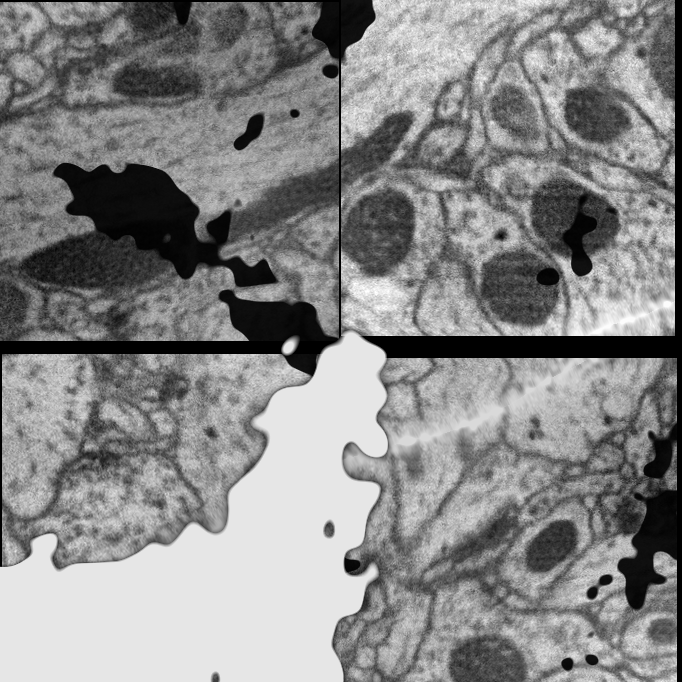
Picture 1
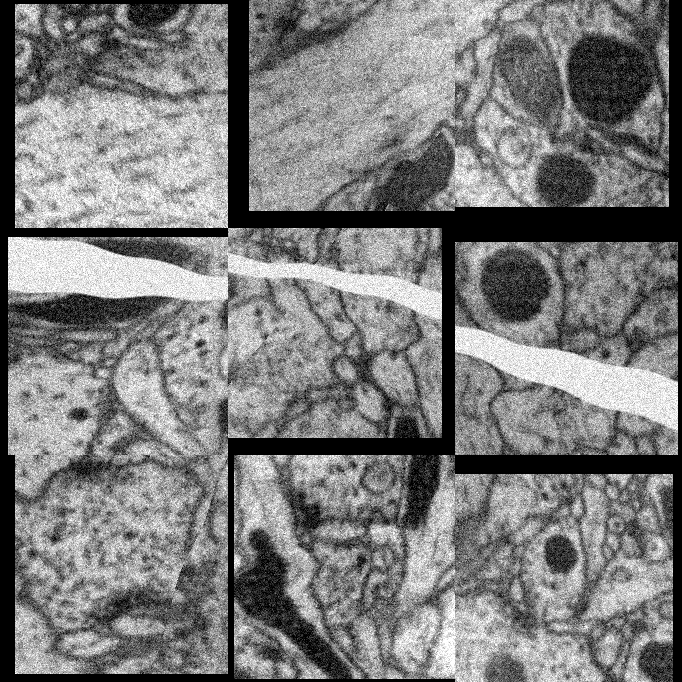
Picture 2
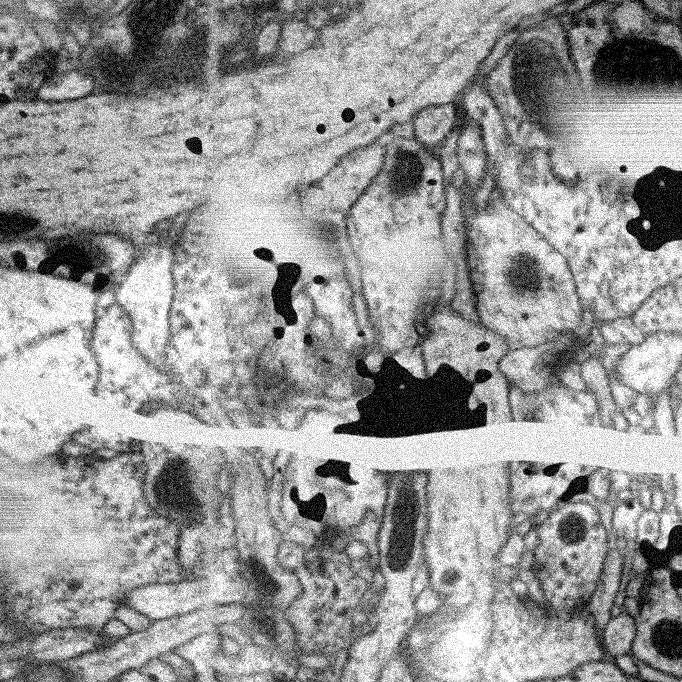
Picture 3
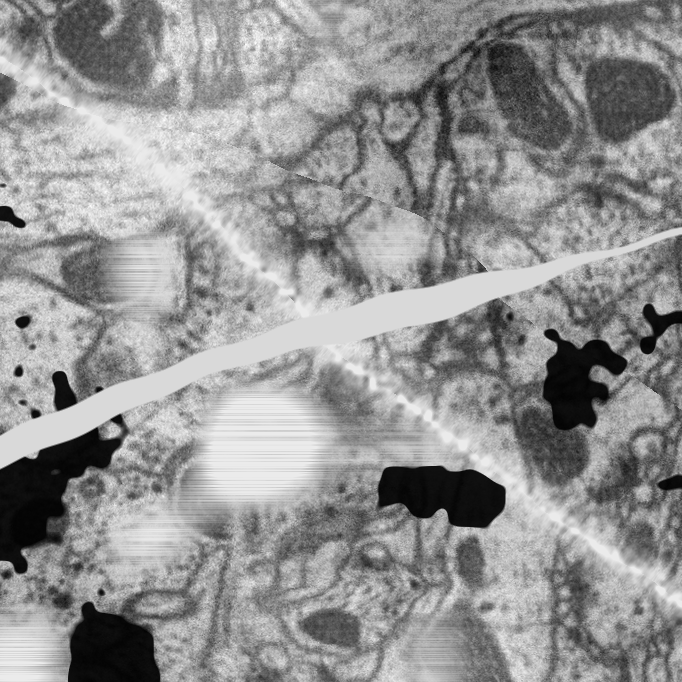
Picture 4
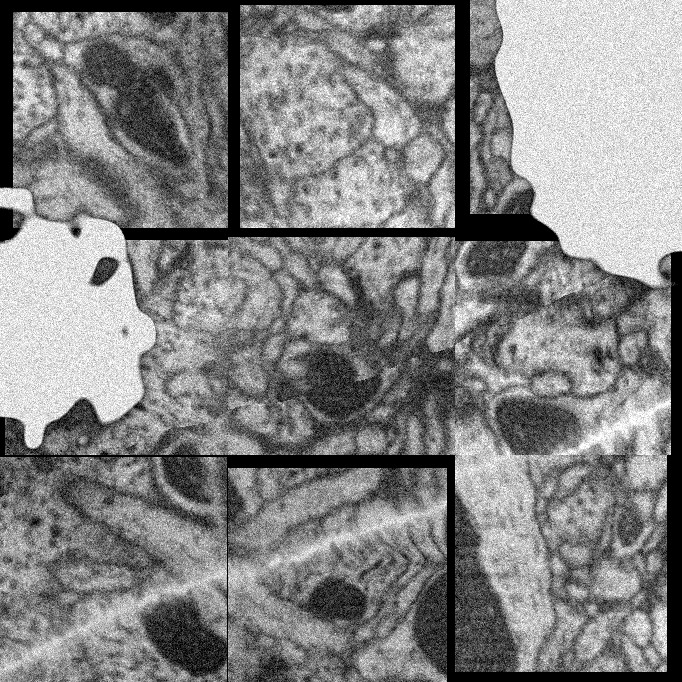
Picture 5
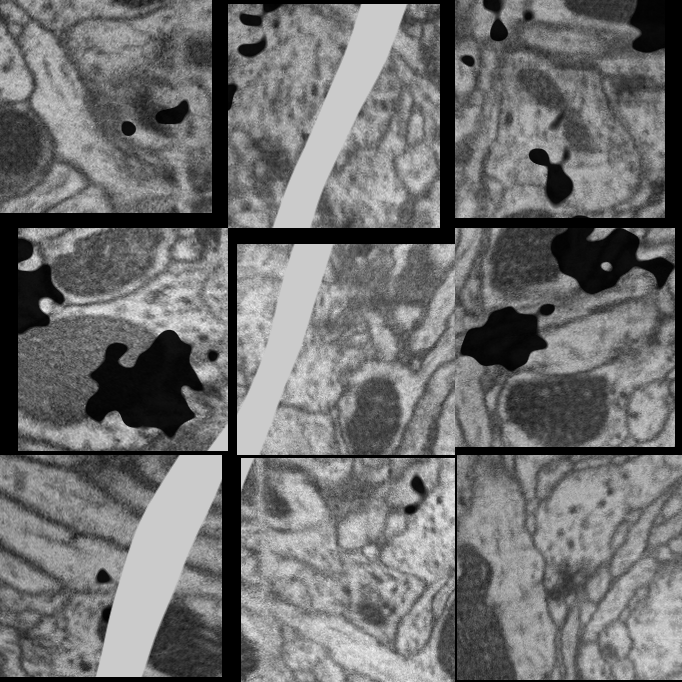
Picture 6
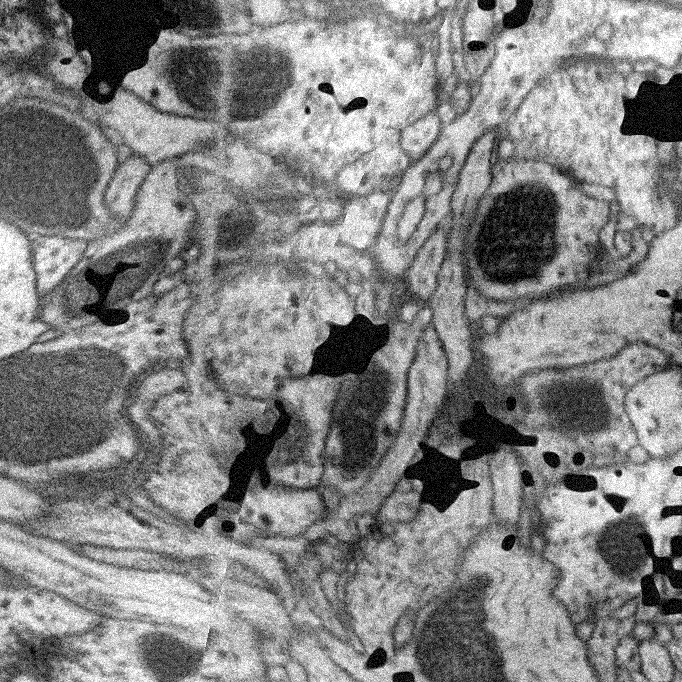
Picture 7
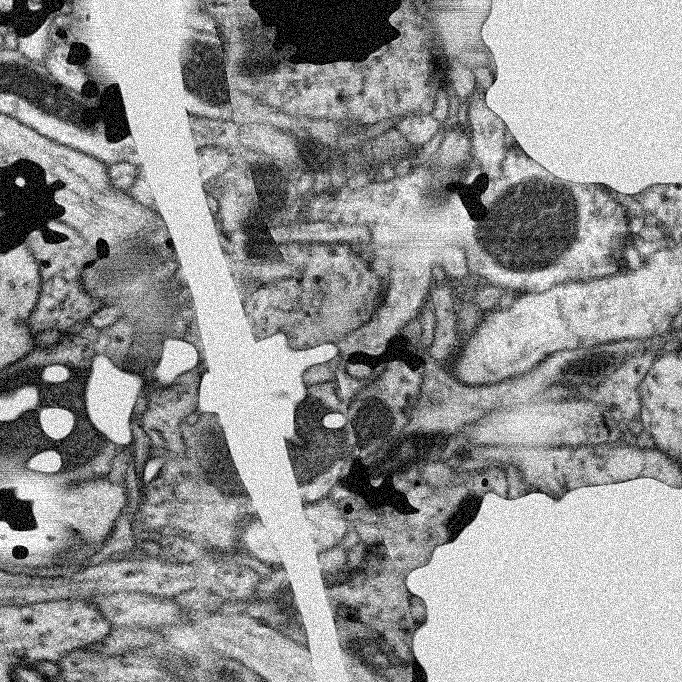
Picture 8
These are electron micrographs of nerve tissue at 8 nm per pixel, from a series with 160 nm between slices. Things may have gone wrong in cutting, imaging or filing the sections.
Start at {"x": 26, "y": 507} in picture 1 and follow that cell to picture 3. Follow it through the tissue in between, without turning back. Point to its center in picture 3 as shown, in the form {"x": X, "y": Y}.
{"x": 19, "y": 343}

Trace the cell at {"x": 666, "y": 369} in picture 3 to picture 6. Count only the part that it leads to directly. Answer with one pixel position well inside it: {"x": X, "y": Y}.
{"x": 571, "y": 416}

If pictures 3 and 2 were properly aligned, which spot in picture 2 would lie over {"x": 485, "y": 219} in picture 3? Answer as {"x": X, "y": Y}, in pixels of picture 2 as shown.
{"x": 474, "y": 193}

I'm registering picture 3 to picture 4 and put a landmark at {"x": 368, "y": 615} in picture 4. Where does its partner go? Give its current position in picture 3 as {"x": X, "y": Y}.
{"x": 339, "y": 620}

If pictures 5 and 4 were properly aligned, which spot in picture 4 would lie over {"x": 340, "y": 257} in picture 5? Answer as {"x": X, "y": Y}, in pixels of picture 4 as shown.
{"x": 353, "y": 216}

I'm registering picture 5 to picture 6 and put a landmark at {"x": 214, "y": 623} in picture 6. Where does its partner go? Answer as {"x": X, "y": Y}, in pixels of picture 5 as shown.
{"x": 217, "y": 619}

